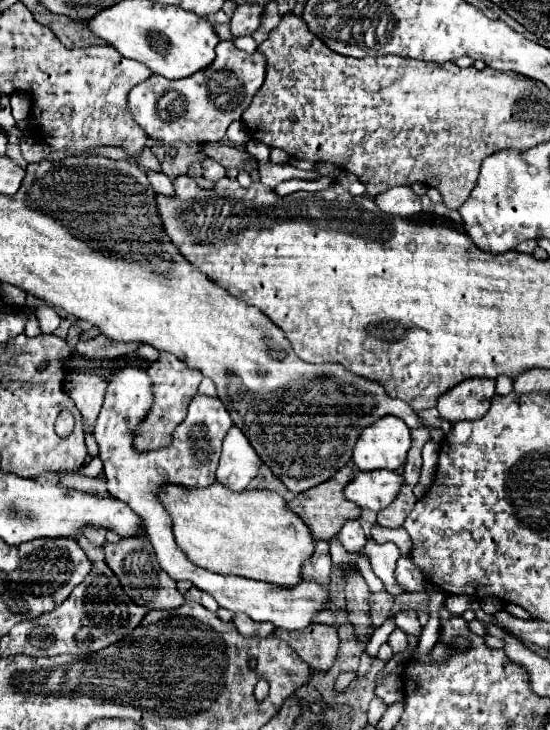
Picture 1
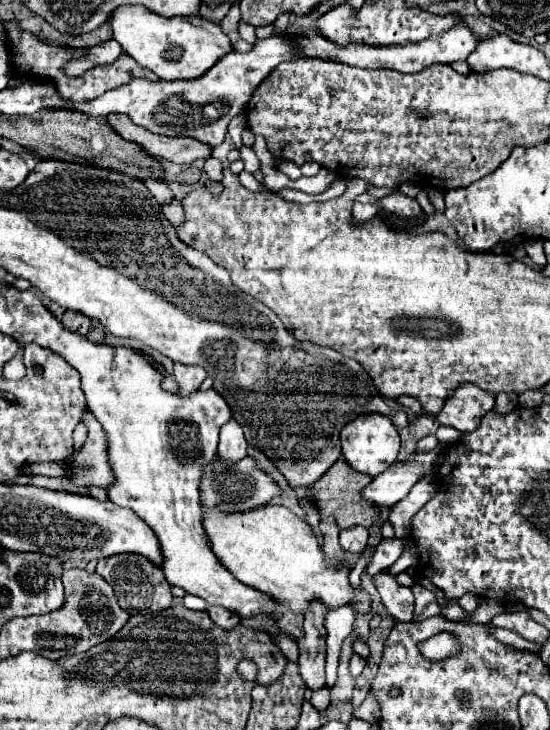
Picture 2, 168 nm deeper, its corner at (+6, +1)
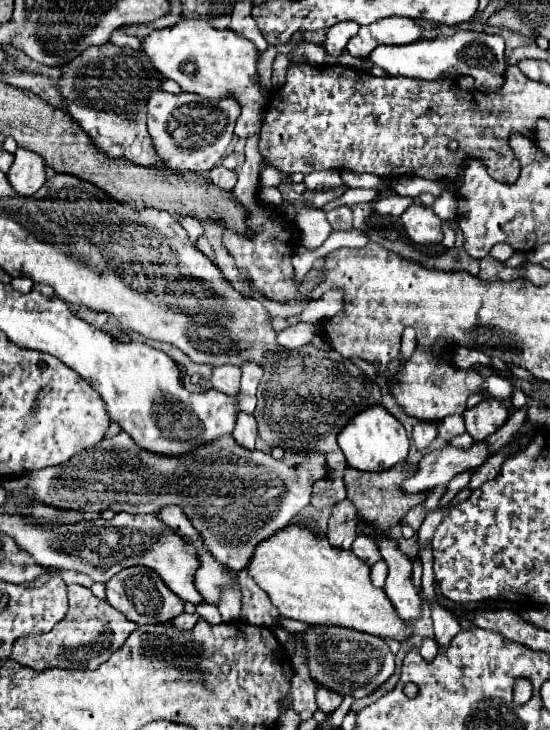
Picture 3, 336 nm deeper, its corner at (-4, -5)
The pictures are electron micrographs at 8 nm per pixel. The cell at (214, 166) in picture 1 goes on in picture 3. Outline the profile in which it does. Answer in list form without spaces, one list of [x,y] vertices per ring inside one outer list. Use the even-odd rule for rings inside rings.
[[[215,166],[209,170],[209,180],[223,190],[233,190],[233,186],[237,182],[237,174],[235,174],[235,170],[229,170],[225,166]]]

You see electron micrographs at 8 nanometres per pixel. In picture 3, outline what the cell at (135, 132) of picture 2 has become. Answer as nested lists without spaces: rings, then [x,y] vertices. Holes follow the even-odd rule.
[[[111,42],[105,46],[89,48],[73,62],[63,66],[59,90],[69,102],[69,116],[81,124],[95,144],[111,158],[127,158],[141,166],[159,162],[155,146],[145,126],[145,100],[149,90],[159,88],[161,74],[151,66],[141,50],[119,48]]]

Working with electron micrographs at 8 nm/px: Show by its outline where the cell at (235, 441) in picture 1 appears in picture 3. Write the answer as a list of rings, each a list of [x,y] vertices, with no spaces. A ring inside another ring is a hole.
[[[239,414],[237,426],[233,430],[233,438],[237,440],[239,446],[245,450],[255,450],[255,440],[257,440],[257,422],[251,414]]]

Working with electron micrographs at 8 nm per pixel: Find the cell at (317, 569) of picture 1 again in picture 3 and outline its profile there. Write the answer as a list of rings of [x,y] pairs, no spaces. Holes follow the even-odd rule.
[[[317,686],[315,698],[317,698],[317,706],[319,706],[325,714],[333,712],[333,710],[341,704],[341,700],[343,700],[343,698],[339,698],[339,694],[335,694],[333,690],[323,690],[323,686]]]

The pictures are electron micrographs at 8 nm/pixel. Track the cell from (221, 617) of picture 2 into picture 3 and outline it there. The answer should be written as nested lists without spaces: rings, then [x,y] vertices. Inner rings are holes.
[[[199,604],[197,606],[197,614],[205,620],[209,620],[209,624],[221,624],[223,618],[219,618],[219,610],[217,606],[211,606],[211,604]]]

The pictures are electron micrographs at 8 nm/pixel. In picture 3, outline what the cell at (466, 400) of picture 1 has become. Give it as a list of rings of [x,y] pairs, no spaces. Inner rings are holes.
[[[483,400],[477,406],[463,412],[465,430],[473,436],[473,440],[481,442],[497,428],[505,424],[509,410],[499,400]]]

